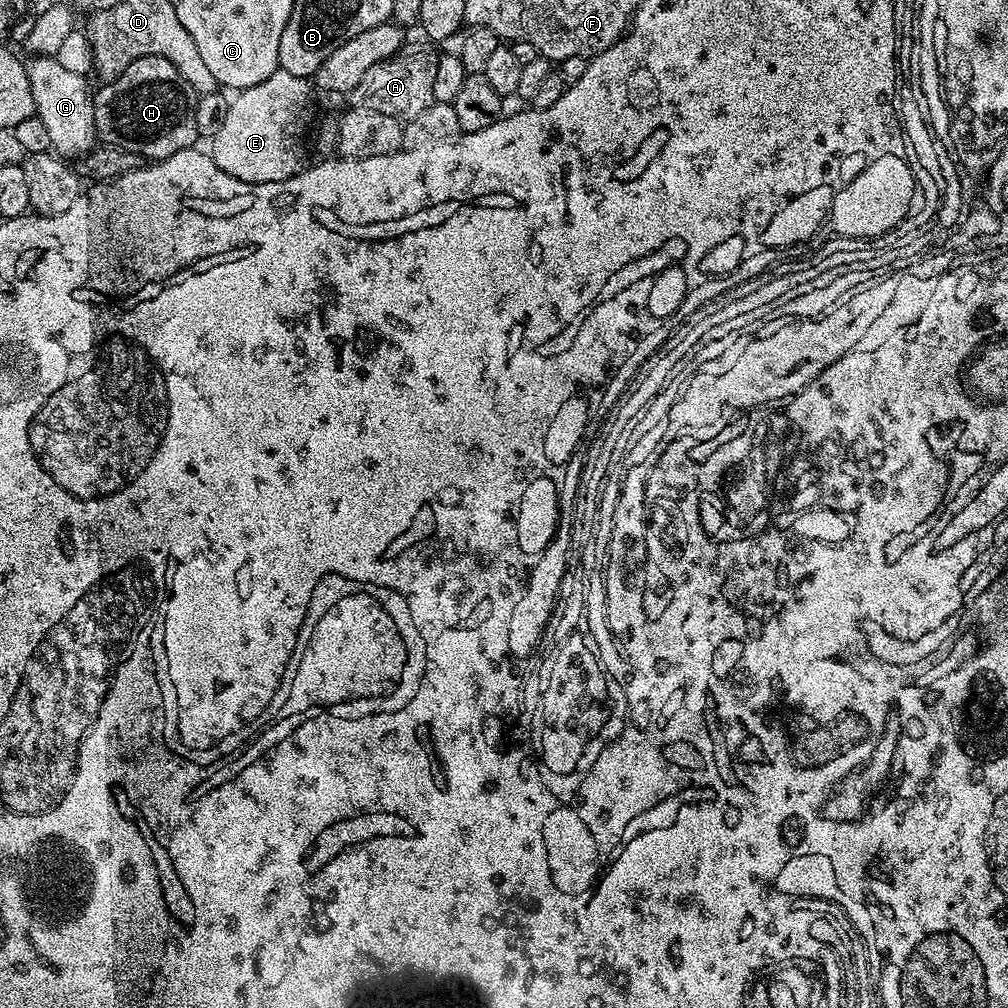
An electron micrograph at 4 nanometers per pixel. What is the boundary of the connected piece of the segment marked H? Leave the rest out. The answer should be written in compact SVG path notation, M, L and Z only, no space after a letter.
M161 56L138 58L130 62L130 66L126 66L126 70L117 80L101 83L99 86L101 88L97 87L92 97L94 122L96 135L105 145L125 148L143 156L145 161L155 162L193 147L201 139L196 117L198 93L192 89L190 82L186 82L186 78L182 78L182 74L178 74L178 70L166 58Z

